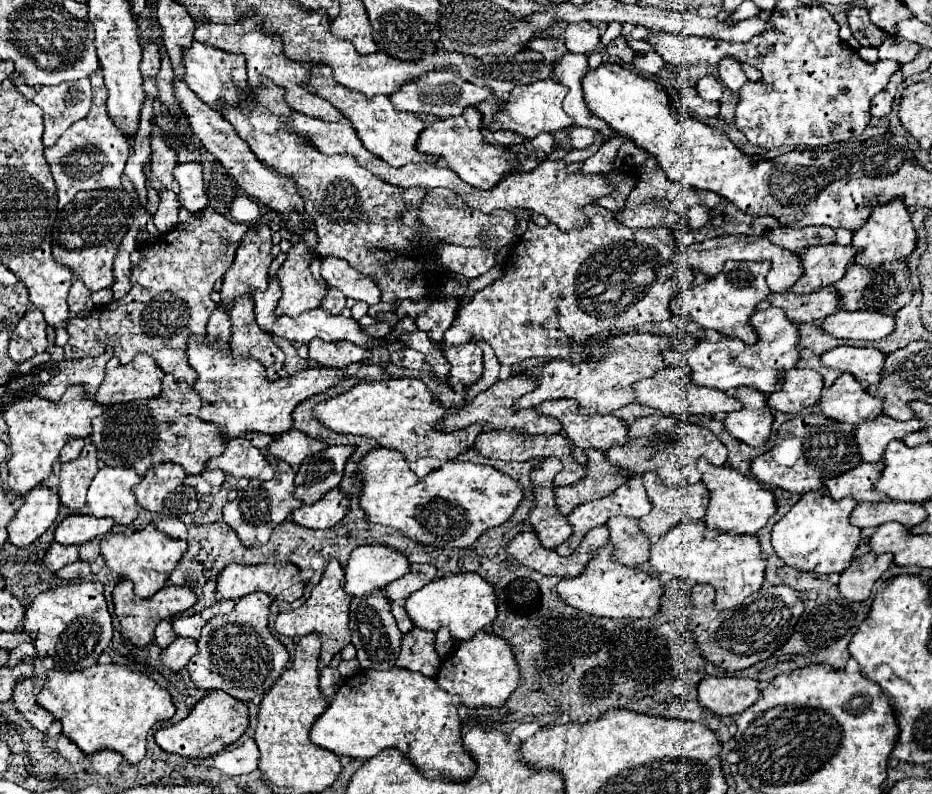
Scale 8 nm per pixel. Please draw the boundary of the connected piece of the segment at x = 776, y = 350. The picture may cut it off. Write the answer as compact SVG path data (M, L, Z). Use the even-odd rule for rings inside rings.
M768 308L768 310L758 310L750 318L754 330L758 332L758 344L748 346L742 340L736 338L724 338L720 342L708 342L702 340L696 348L688 352L678 352L678 350L666 350L664 352L664 362L672 366L680 364L690 364L692 366L692 380L700 386L716 388L716 390L736 390L740 386L750 386L758 388L764 394L772 394L776 390L782 390L782 378L784 372L790 368L796 368L800 360L798 352L798 340L800 340L800 330L798 324L788 320L784 310L780 308Z

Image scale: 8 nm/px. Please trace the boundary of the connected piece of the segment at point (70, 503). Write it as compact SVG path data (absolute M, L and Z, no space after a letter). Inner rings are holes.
M86 440L82 454L72 462L62 464L58 486L60 502L72 510L82 510L86 506L86 490L96 472L98 472L96 446L92 446L92 442Z

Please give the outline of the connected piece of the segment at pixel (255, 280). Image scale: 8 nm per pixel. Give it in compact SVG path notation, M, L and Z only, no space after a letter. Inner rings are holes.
M260 222L260 224L252 224L250 230L244 234L238 250L236 250L236 260L230 266L230 270L224 276L224 286L220 296L224 298L222 306L226 310L230 310L232 302L240 296L240 294L254 294L256 290L266 290L268 286L268 268L272 262L272 232L270 232L270 224L268 222Z

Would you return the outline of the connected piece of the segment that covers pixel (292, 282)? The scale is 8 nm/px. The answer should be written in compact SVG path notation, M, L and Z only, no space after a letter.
M296 242L288 250L288 258L278 270L278 280L282 286L282 298L278 302L276 314L298 316L306 310L314 310L326 298L328 284L318 282L310 272L310 262L314 252L306 242Z

